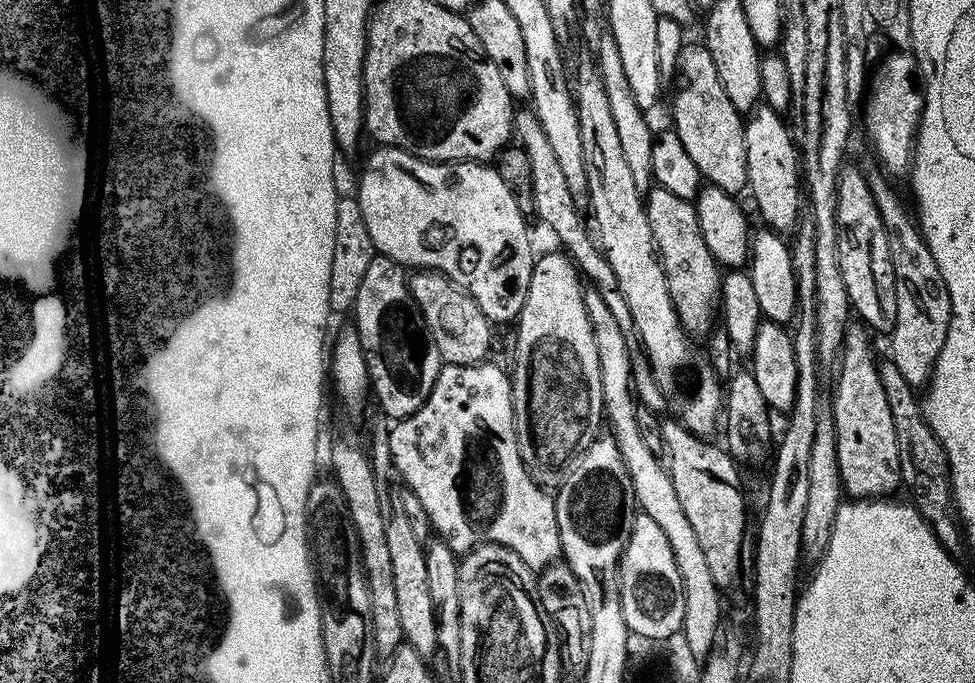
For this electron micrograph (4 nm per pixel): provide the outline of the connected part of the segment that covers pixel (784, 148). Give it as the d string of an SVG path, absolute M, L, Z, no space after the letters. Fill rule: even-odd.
M760 106L747 117L744 125L747 191L752 192L752 200L761 218L769 224L765 225L776 234L788 232L795 226L800 216L800 200L802 204L802 164L798 159L798 144L792 141L780 116L777 109Z

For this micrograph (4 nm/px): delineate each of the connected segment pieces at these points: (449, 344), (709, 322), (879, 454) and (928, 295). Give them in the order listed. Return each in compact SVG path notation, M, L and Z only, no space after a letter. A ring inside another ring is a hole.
M420 270L407 281L410 299L424 317L424 328L430 334L441 361L448 366L479 364L488 355L494 341L493 325L463 289L432 270Z
M652 186L646 193L644 213L648 215L652 242L664 268L666 286L672 299L672 308L678 314L685 333L693 337L707 337L712 332L721 311L721 269L710 254L696 225L696 205L693 201L678 198L670 190ZM693 332L693 333L692 333Z
M856 322L849 327L844 335L844 355L840 357L835 377L836 397L830 400L836 423L840 482L843 491L860 502L891 497L888 495L902 484L898 438L894 438L894 417L890 414L890 402L886 402L878 355L872 349L871 338L869 329L863 323Z
M880 170L865 171L864 177L870 186L870 194L874 194L874 206L878 206L878 214L882 218L882 236L883 239L888 239L886 251L892 263L892 273L898 281L894 305L896 324L890 333L890 359L894 366L898 366L898 370L902 370L902 378L906 378L906 382L920 390L927 385L938 354L946 342L946 334L952 321L950 294L919 227L914 223L909 209L908 212L904 209L899 194L892 189L892 184L888 181L891 179Z

